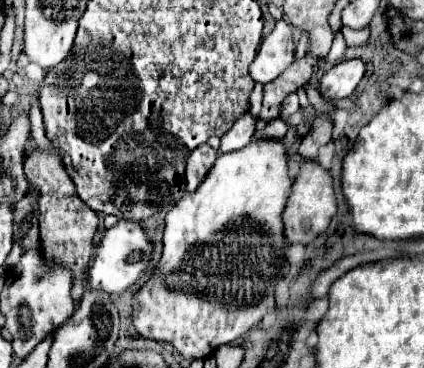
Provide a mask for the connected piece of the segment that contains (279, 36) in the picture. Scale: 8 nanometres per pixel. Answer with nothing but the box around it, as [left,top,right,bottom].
[249,21,295,85]

